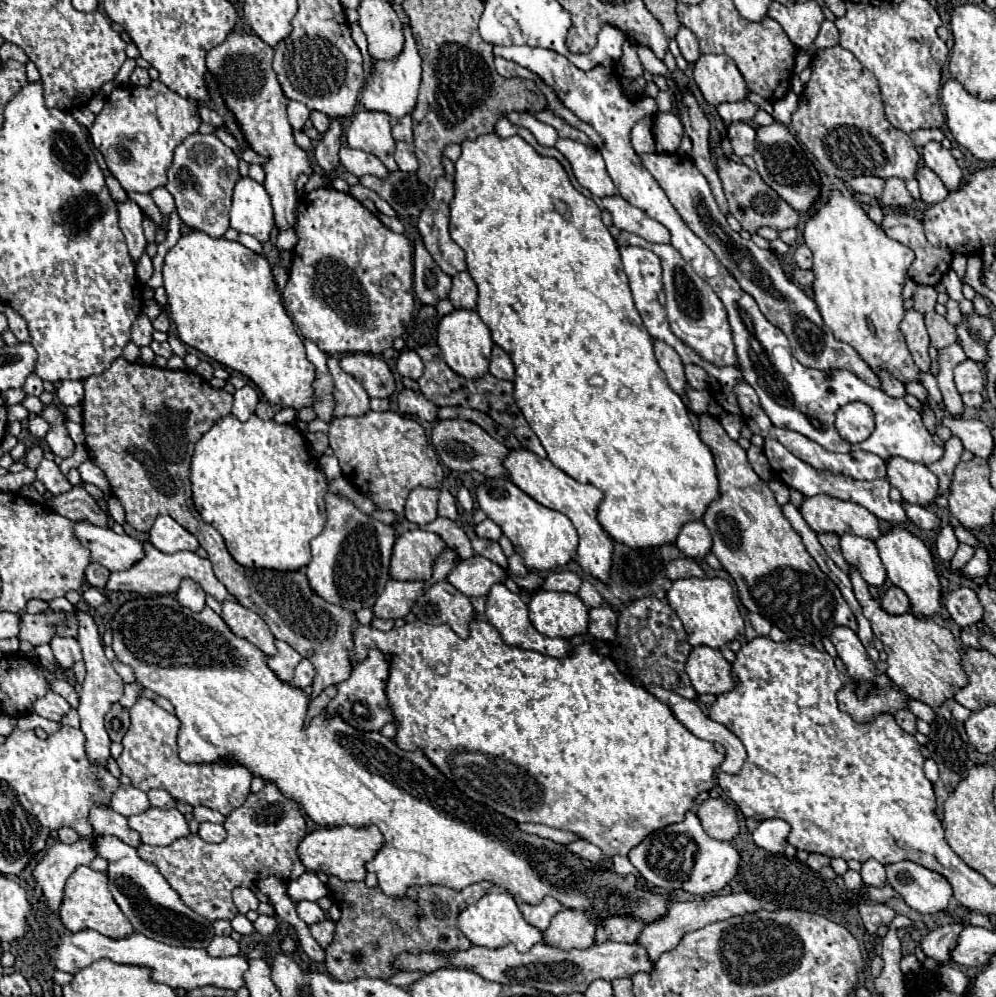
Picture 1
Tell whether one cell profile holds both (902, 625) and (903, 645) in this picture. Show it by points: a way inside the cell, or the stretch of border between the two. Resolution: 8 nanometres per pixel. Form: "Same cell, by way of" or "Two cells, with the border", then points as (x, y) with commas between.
Same cell, by way of (903, 636)

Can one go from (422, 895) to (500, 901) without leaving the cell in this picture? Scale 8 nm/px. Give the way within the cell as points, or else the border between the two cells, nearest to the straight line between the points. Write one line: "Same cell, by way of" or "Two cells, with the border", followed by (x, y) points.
Two cells, with the border (472, 945), (469, 939), (465, 938), (465, 935), (457, 928), (457, 916), (459, 916), (461, 910), (474, 904), (488, 891), (493, 889)

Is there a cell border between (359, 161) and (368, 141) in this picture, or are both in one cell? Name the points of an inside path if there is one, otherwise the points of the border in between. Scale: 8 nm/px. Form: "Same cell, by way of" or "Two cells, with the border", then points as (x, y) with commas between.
Two cells, with the border (347, 145), (351, 148), (374, 154), (385, 165), (385, 168), (388, 168), (390, 173)

